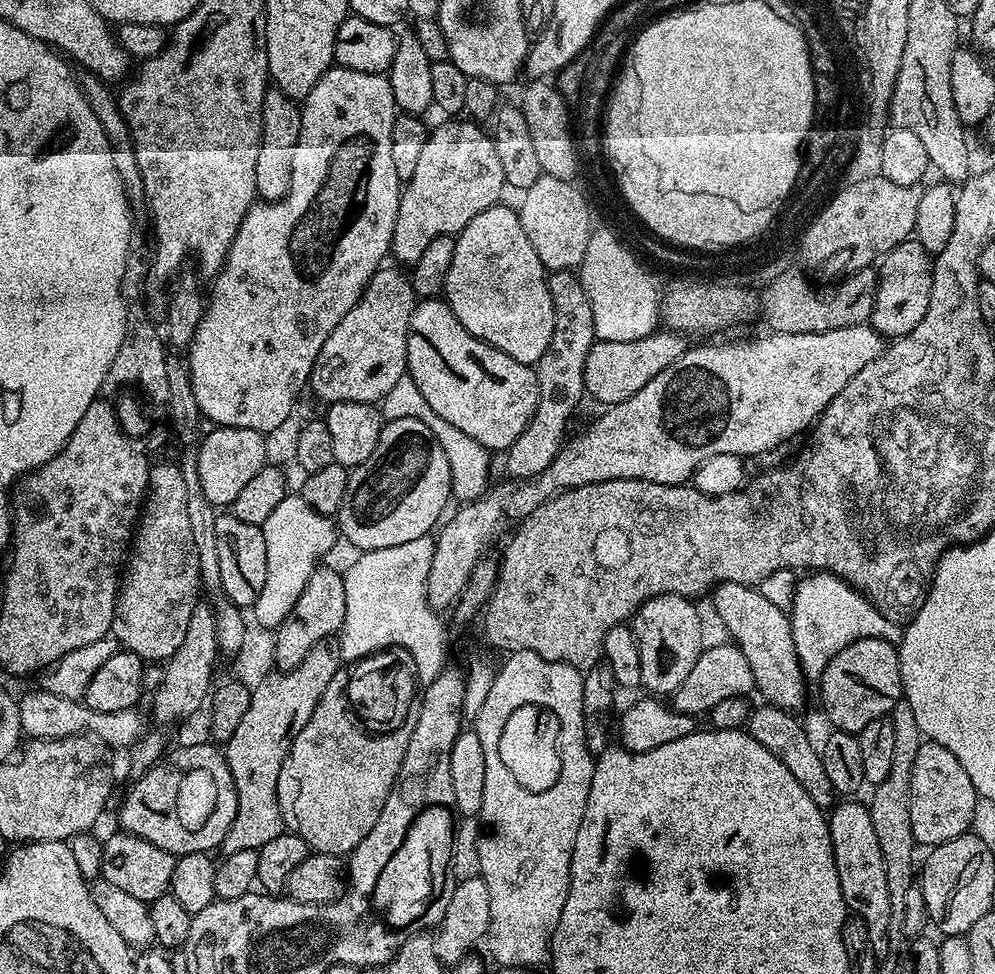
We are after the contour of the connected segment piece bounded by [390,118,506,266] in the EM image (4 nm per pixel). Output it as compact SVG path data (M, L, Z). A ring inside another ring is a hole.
M452 118L448 124L440 124L429 131L426 146L422 146L422 155L414 174L403 185L398 206L398 218L394 222L391 255L396 255L395 263L400 266L411 266L422 258L422 250L434 242L436 236L455 237L470 222L470 218L482 214L490 206L501 203L503 192L506 192L502 161L498 158L498 150L494 146L491 135L484 132L479 123L469 122L464 118Z

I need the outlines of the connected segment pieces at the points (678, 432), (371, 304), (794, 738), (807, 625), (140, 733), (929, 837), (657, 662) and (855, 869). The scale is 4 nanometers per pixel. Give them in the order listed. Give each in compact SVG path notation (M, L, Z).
M871 323L846 326L842 330L826 330L822 334L786 334L785 332L778 332L767 335L760 336L757 340L748 340L745 344L712 344L709 348L691 347L687 352L684 352L682 358L678 358L678 362L666 366L666 370L662 370L662 374L658 374L658 378L650 378L650 382L646 382L646 386L642 386L642 390L638 390L638 394L634 394L629 400L623 400L605 407L602 411L604 413L581 436L574 437L575 435L573 435L561 447L559 454L554 458L554 462L550 462L550 466L546 466L546 470L542 474L531 476L528 480L508 482L512 484L500 484L497 488L496 485L489 487L488 491L479 499L461 503L459 505L460 509L452 517L449 515L438 528L440 536L438 535L436 540L432 569L428 575L428 601L430 606L437 610L445 610L444 608L451 609L455 605L456 601L460 599L466 582L470 582L470 574L474 574L474 566L478 566L478 562L489 555L491 548L488 547L503 534L504 527L508 524L508 516L513 522L519 522L525 516L534 514L534 510L538 510L538 506L542 506L552 499L557 492L577 488L583 484L597 484L607 480L645 480L655 484L688 484L695 477L698 466L702 466L702 462L707 462L709 458L715 458L717 454L734 454L745 458L760 456L763 452L768 452L771 448L786 443L791 436L796 436L799 432L806 431L805 433L807 433L824 415L828 403L840 393L842 386L846 386L846 382L850 382L850 378L854 378L854 374L858 374L858 370L862 370L862 366L870 366L870 362L874 362L874 358L881 356L886 347L885 337L873 330Z
M382 266L373 274L372 281L370 281L368 287L360 295L358 302L354 302L350 314L346 314L346 318L342 318L342 322L338 322L338 326L334 326L330 338L326 338L326 346L322 346L322 350L314 362L310 392L313 392L318 399L324 400L323 403L325 405L337 404L338 402L362 402L363 404L375 405L377 402L383 400L386 394L390 394L390 389L394 386L394 382L398 382L398 378L402 378L408 371L408 323L412 317L413 309L417 306L418 297L415 290L412 289L409 273L396 266L391 266L392 268L388 267Z
M769 704L761 705L751 711L746 730L755 738L757 744L766 747L766 750L779 758L786 766L786 770L790 771L798 784L810 794L810 798L814 799L816 806L822 810L831 809L836 802L836 793L830 785L826 770L823 769L817 745L814 746L805 728L796 720L797 717L793 713Z
M813 571L799 581L790 607L794 650L798 650L798 662L809 681L819 681L820 675L830 666L834 654L842 654L846 646L862 638L882 638L897 646L904 637L904 628L890 622L870 603L863 592L849 586L845 580L830 572Z
M46 690L39 691L28 692L18 700L18 718L21 719L21 728L25 737L33 740L61 740L67 736L87 734L109 749L128 750L146 734L144 716L136 708L120 710L114 714L102 714L98 710L90 710L90 706L86 706L81 701L58 698L58 694L50 694Z
M931 742L921 743L914 770L910 774L910 830L914 830L917 845L945 844L965 835L976 816L978 797L974 782L962 770L962 765L946 746Z
M662 594L645 602L630 621L638 642L638 662L642 666L640 683L643 691L653 697L664 698L676 692L706 647L706 628L701 623L701 613L696 612L692 604L695 603L687 596Z
M848 798L837 803L827 817L830 842L834 846L834 862L838 866L838 882L842 886L844 905L853 916L860 916L869 927L870 942L877 957L888 953L888 927L894 924L890 914L890 890L886 887L886 866L882 846L878 846L878 834L870 818L868 804Z

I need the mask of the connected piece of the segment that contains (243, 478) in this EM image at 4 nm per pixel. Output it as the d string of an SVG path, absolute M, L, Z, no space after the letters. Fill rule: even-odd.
M213 427L200 442L198 450L198 477L201 479L202 491L215 506L230 506L246 482L258 474L258 470L266 467L264 460L268 456L268 448L264 445L265 433L246 430L245 428Z

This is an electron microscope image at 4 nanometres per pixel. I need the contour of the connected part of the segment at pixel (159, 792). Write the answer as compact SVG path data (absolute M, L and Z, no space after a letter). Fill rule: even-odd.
M188 744L177 752L169 751L160 763L139 773L136 785L120 804L119 827L177 858L219 849L236 817L238 794L221 749L208 744ZM176 772L188 772L177 788Z

